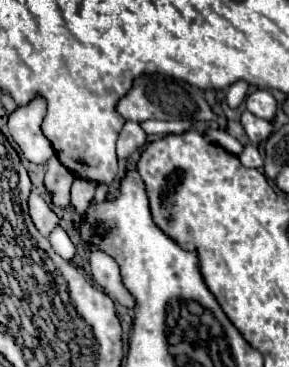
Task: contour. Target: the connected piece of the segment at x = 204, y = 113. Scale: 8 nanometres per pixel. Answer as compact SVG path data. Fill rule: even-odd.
M149 74L135 78L131 92L127 92L127 96L123 96L115 108L125 120L133 120L133 122L143 122L149 118L155 118L155 120L195 118L197 122L205 122L205 120L211 120L211 116L213 116L213 112L211 112L209 104L205 102L199 88L195 88L187 82L175 80L175 78L161 76L161 74L153 74L153 84L151 84Z

